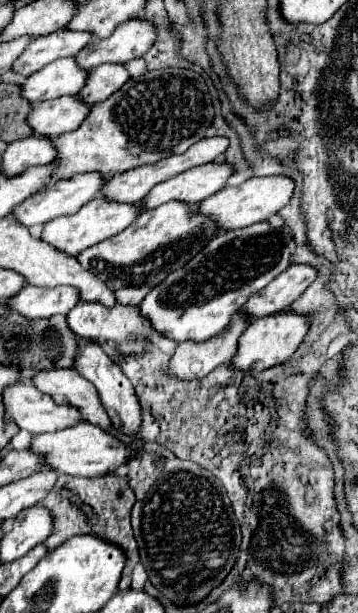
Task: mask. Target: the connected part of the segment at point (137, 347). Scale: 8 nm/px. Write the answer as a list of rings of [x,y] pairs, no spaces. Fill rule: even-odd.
[[[81,301],[77,303],[69,313],[67,313],[67,323],[71,327],[71,331],[77,337],[83,339],[91,339],[91,341],[113,341],[115,349],[121,355],[135,355],[141,357],[145,353],[145,349],[151,345],[149,335],[157,335],[163,337],[157,329],[153,329],[153,325],[149,323],[147,317],[141,315],[137,305],[123,305],[123,303],[115,303],[113,307],[105,307],[99,301]]]

